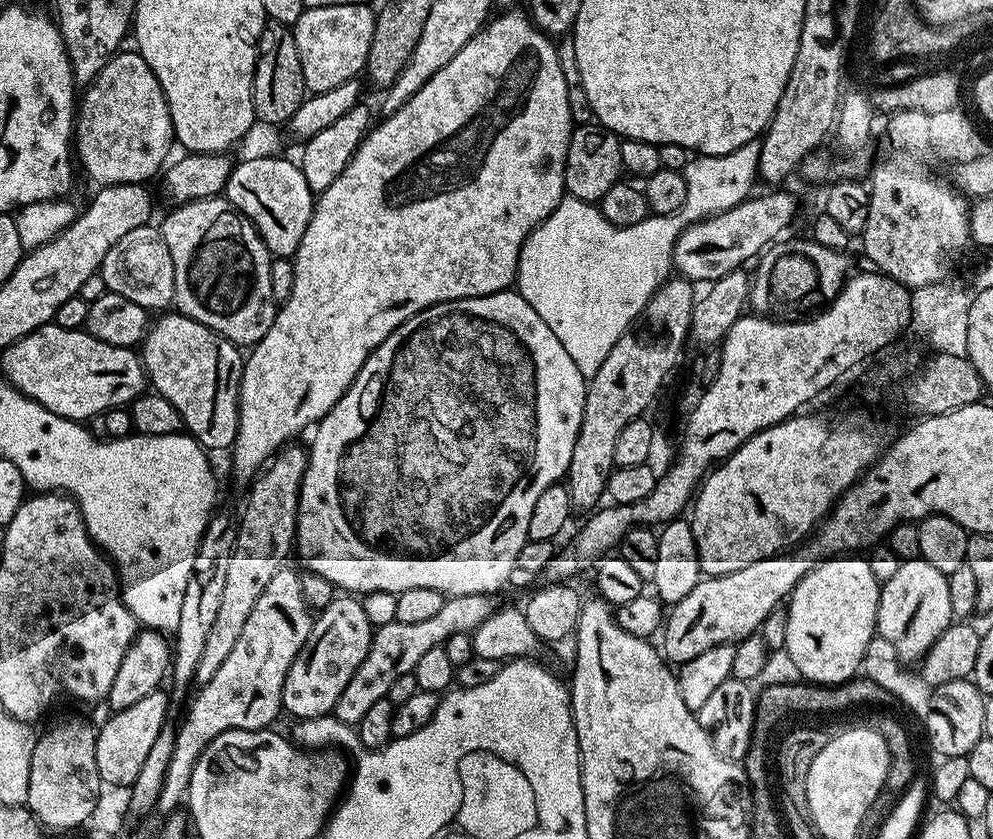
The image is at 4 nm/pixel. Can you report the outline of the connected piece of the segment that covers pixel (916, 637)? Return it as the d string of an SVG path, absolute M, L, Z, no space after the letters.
M919 558L903 561L898 574L894 574L894 578L890 578L890 582L880 585L876 630L880 638L887 640L894 646L901 661L923 661L925 654L931 650L936 639L948 629L953 620L954 617L950 610L948 577L942 574L942 570L934 570L934 566L930 566L930 562Z

